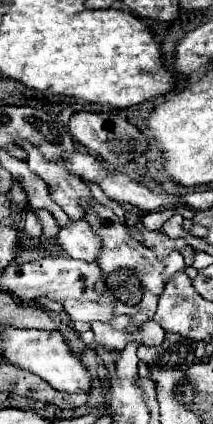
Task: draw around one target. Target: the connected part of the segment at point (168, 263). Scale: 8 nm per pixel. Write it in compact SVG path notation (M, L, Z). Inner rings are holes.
M170 252L166 258L164 258L164 274L162 274L162 278L164 280L168 280L174 272L178 272L178 270L184 270L186 266L184 266L184 258L182 258L182 254L178 254L178 252Z

